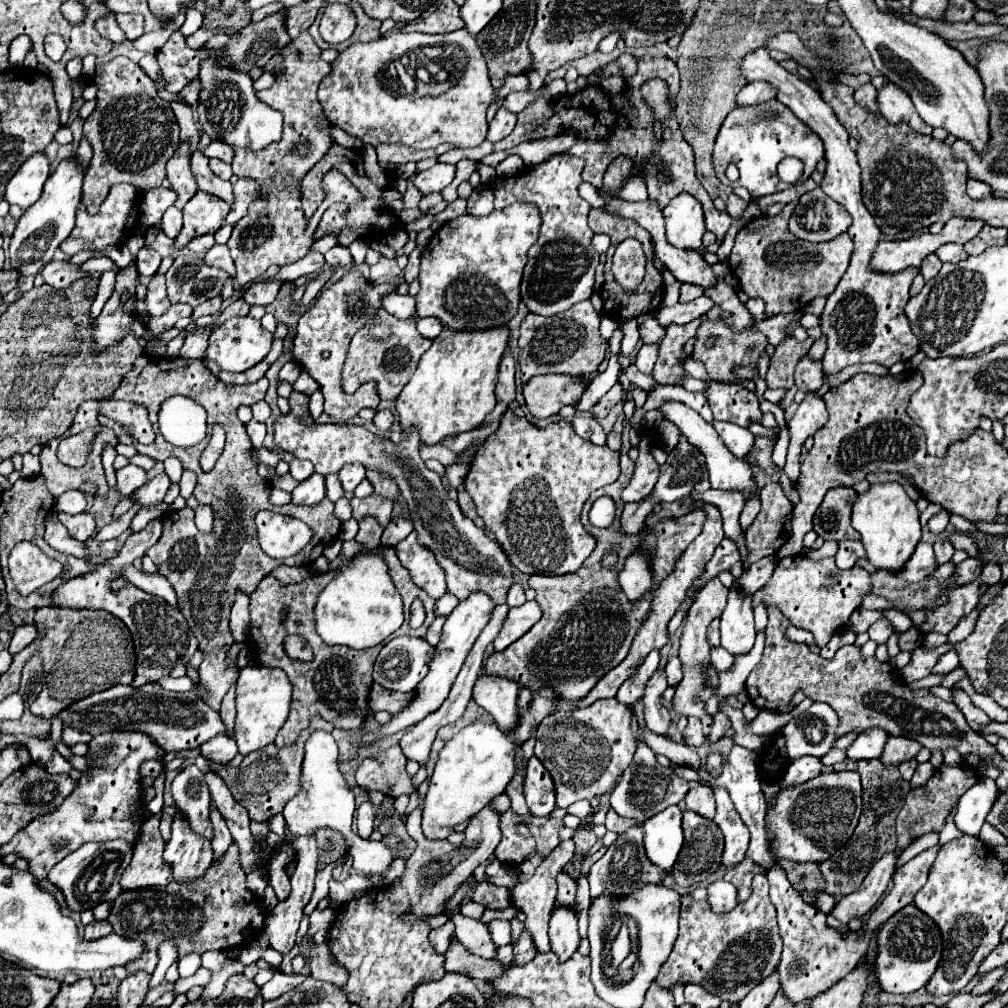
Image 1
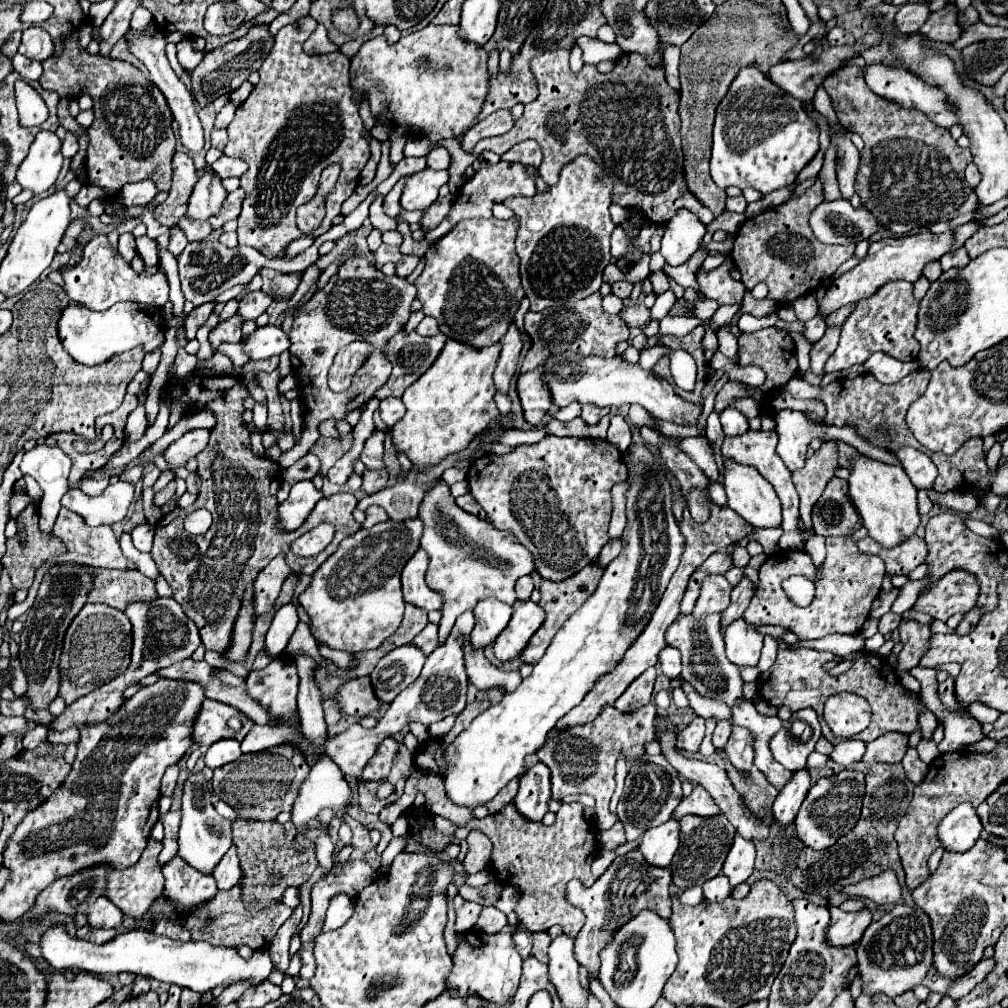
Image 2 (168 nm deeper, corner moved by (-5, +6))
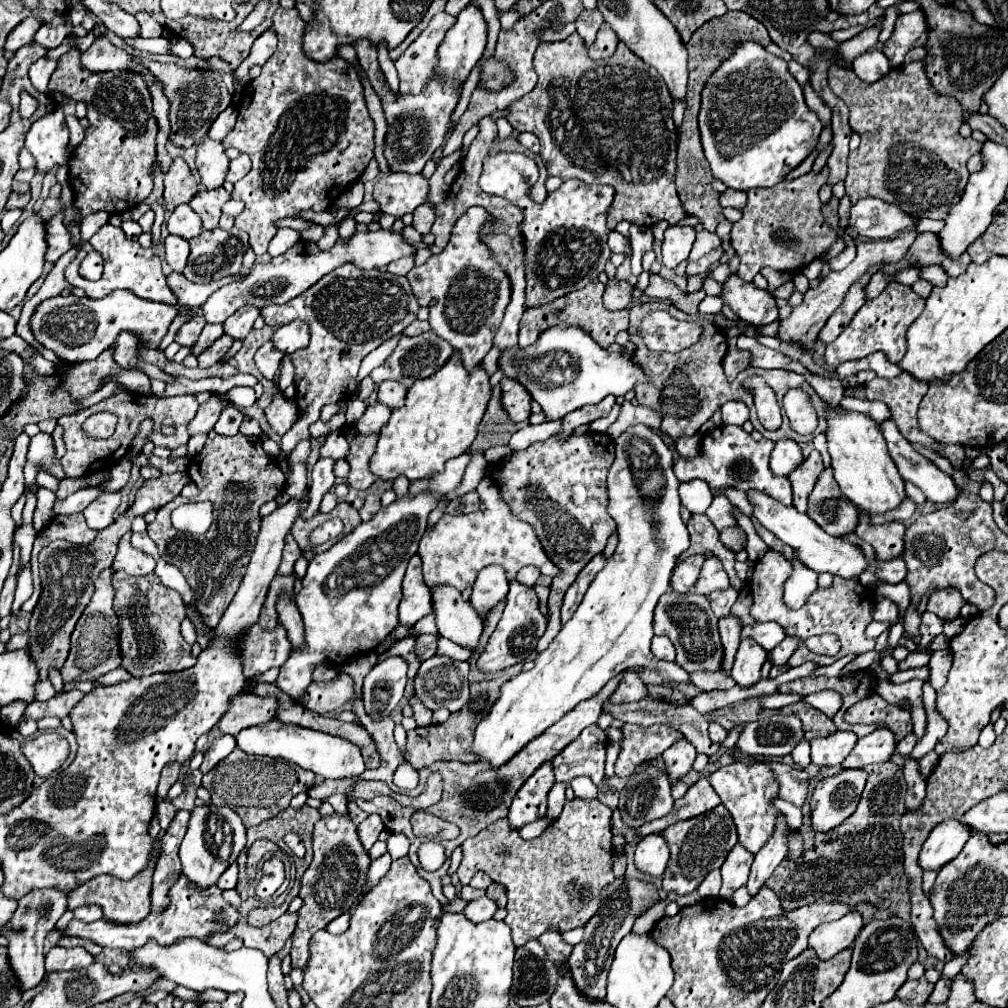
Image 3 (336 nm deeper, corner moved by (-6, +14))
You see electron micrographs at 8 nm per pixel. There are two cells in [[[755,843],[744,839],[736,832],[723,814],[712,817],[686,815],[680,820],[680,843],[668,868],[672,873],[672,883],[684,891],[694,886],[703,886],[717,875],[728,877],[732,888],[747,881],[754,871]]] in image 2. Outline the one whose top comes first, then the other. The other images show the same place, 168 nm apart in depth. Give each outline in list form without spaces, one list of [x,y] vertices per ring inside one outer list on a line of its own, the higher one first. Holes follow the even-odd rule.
[[[723,814],[712,817],[686,815],[681,818],[679,847],[668,866],[672,873],[672,883],[682,892],[694,886],[703,886],[709,879],[721,874],[735,834],[735,827]]]
[[[736,832],[731,850],[725,859],[721,874],[728,877],[732,888],[747,881],[754,871],[755,843]]]

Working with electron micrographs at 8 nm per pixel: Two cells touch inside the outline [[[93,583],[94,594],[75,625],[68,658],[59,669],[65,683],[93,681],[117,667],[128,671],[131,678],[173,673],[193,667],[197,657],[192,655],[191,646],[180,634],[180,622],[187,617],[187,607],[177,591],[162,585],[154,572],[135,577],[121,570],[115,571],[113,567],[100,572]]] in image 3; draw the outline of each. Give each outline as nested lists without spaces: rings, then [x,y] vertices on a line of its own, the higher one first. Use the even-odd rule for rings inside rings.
[[[113,567],[104,569],[93,582],[94,594],[75,625],[71,635],[71,649],[68,658],[59,669],[65,683],[93,681],[93,679],[120,667],[119,622],[113,609],[115,589],[112,584],[112,577],[114,572]]]
[[[115,571],[112,577],[115,589],[113,609],[119,622],[120,668],[128,671],[131,678],[145,677],[158,673],[173,673],[189,669],[197,661],[191,653],[191,646],[180,634],[180,622],[187,617],[187,607],[177,591],[162,585],[160,578],[153,573],[135,577],[129,573]]]

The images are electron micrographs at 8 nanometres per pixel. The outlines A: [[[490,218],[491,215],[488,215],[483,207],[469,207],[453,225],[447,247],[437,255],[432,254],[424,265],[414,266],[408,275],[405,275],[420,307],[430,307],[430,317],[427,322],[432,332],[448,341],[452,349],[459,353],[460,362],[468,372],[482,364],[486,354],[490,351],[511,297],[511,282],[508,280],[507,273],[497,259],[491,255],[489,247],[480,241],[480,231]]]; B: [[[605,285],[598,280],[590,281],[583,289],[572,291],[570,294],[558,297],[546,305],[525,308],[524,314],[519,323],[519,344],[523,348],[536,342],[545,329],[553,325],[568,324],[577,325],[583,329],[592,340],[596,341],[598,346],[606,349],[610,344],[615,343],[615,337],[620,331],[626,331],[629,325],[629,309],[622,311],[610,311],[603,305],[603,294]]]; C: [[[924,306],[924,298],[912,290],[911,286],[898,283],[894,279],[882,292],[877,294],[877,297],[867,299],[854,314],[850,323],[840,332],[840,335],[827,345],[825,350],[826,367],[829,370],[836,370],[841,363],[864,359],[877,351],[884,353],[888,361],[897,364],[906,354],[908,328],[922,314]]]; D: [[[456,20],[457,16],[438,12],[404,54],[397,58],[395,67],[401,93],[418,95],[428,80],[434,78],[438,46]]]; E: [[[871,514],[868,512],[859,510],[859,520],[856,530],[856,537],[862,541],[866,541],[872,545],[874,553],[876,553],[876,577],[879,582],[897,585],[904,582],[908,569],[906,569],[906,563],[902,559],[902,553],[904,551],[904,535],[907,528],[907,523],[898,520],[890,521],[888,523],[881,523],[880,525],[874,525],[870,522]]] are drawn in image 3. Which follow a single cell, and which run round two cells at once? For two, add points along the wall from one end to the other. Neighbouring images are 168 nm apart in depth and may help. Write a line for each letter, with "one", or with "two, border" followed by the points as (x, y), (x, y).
A: one
B: one
C: one
D: one
E: two, border (901, 556), (888, 560), (881, 560), (876, 557)

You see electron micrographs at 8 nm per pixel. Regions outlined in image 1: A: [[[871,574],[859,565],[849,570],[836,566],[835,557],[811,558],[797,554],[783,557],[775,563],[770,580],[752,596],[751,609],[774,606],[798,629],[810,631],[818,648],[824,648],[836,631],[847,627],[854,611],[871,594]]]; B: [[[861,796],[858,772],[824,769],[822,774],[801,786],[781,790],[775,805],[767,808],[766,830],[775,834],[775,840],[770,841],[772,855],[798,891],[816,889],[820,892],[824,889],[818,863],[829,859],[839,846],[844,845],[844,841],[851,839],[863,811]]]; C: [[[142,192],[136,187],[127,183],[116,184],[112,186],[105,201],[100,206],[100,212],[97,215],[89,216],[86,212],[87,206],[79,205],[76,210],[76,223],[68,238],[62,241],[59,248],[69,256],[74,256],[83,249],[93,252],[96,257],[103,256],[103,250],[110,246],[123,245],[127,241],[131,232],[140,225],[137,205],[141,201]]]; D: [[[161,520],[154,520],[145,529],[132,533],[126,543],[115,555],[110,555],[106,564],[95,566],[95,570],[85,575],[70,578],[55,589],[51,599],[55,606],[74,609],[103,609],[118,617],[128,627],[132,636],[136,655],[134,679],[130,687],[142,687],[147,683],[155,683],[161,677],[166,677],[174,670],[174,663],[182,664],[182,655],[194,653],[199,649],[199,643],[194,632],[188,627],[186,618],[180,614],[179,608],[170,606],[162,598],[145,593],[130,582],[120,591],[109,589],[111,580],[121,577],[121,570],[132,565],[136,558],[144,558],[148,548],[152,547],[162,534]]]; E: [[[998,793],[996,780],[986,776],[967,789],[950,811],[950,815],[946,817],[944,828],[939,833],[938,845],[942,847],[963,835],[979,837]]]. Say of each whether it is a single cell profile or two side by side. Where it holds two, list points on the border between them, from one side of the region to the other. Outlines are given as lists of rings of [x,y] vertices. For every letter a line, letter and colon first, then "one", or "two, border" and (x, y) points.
A: one
B: two, border (775, 858), (785, 857), (798, 862), (812, 861), (817, 864)
C: one
D: one
E: two, border (957, 803), (953, 822), (964, 834)

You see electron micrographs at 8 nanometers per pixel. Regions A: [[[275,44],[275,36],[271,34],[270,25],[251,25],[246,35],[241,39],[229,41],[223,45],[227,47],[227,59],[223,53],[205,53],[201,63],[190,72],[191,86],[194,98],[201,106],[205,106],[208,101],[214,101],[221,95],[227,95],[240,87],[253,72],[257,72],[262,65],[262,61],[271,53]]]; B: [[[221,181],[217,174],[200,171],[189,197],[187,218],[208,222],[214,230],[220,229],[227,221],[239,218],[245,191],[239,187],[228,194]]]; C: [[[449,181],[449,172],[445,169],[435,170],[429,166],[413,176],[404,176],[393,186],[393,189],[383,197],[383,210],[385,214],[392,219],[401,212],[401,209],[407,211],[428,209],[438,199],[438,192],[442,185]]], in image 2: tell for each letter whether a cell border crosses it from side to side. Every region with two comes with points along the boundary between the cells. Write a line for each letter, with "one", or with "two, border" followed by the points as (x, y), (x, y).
A: one
B: two, border (227, 193), (219, 211), (208, 221)
C: two, border (411, 176), (405, 182), (399, 198), (400, 205), (403, 208)

